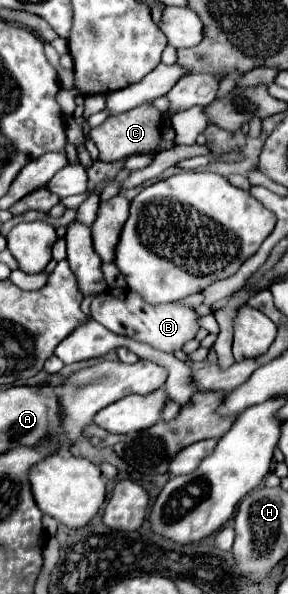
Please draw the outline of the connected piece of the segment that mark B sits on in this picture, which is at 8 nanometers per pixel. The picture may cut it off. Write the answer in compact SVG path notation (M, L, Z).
M109 288L107 292L99 294L91 302L91 318L103 324L107 330L119 336L127 336L137 342L145 342L155 350L161 352L177 352L183 348L185 342L193 340L199 326L199 314L181 302L171 302L171 304L159 304L153 306L143 300L141 294L127 290L127 288Z

